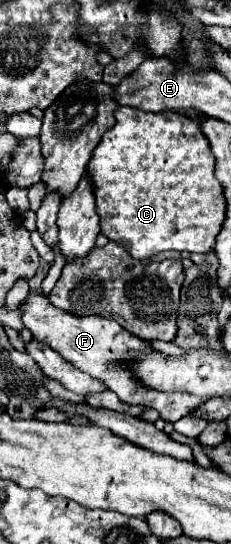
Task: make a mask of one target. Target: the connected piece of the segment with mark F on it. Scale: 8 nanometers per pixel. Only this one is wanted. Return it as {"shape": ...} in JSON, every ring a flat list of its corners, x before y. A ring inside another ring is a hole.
{"shape":[[29,291,27,301,23,301,17,309,21,311,23,325,33,333,37,341,49,345,53,351,57,351,61,357,65,357,69,363,73,363,81,371,101,379,123,403,153,407,161,415,163,421,173,423,189,415,189,411,199,407,203,401,207,401,207,399,197,399,195,395,177,395,177,393,141,389,141,385,133,381,131,373,121,369,121,363,137,357,143,351,151,351,151,347,143,339,125,331,115,319,107,319,101,315,89,315,89,317,71,315,67,311,61,311,59,307,53,307,53,303,37,291],[107,363,113,363,113,365,107,365]]}

